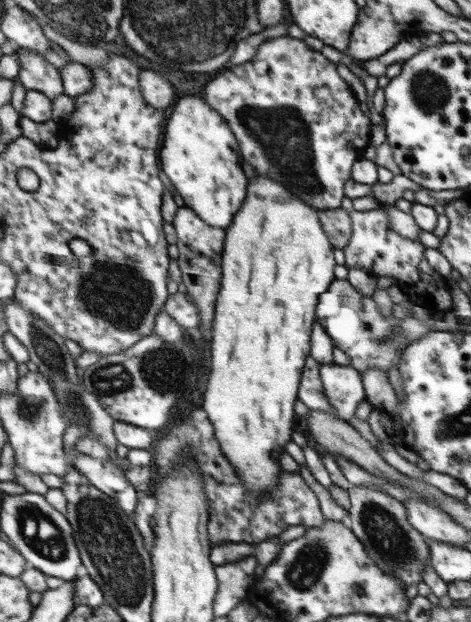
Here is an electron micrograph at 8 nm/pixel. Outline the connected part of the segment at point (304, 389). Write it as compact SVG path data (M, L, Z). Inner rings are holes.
M311 355L307 358L306 369L303 371L302 382L299 388L300 400L311 410L329 412L337 416L334 408L327 401L325 388L320 376L321 364Z

